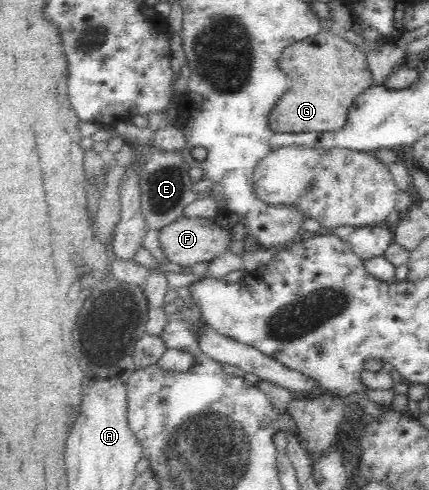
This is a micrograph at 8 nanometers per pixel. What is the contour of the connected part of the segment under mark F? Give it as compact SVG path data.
M220 214L213 217L185 217L182 215L160 231L158 244L155 247L163 249L168 261L181 265L187 270L196 263L204 263L204 261L210 261L210 259L226 253L228 245L232 243L232 237L234 237L232 228Z

